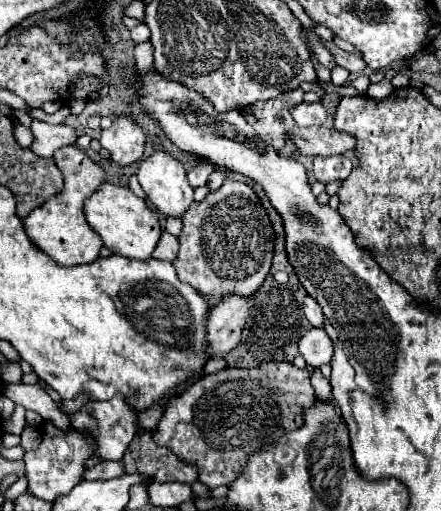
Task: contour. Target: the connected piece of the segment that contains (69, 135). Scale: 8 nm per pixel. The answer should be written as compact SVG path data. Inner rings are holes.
M32 121L30 125L34 133L34 143L32 151L38 153L40 157L52 157L52 153L64 145L74 145L76 143L76 129L70 125L50 125L44 121Z

